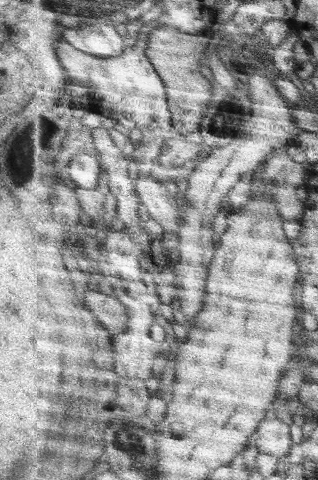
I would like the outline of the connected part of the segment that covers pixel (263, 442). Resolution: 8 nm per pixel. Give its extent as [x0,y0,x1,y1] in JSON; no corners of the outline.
[252,416,295,456]

